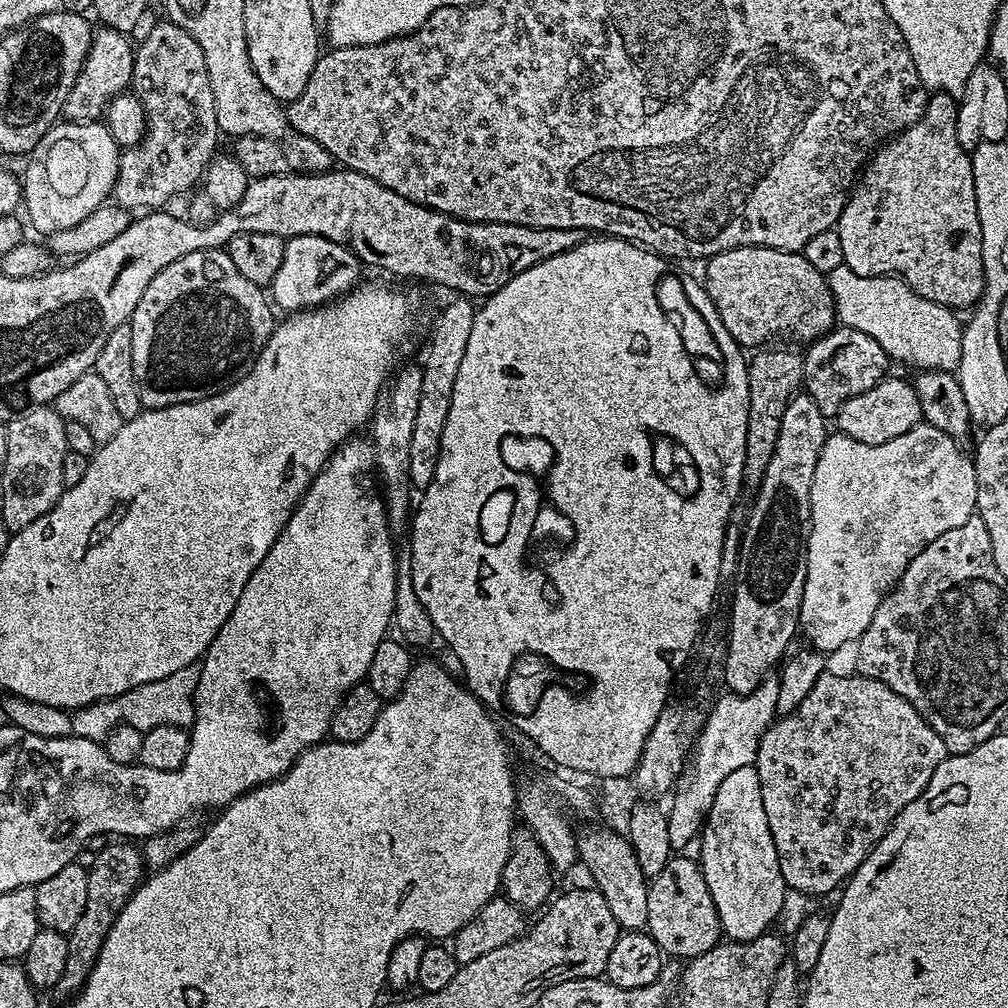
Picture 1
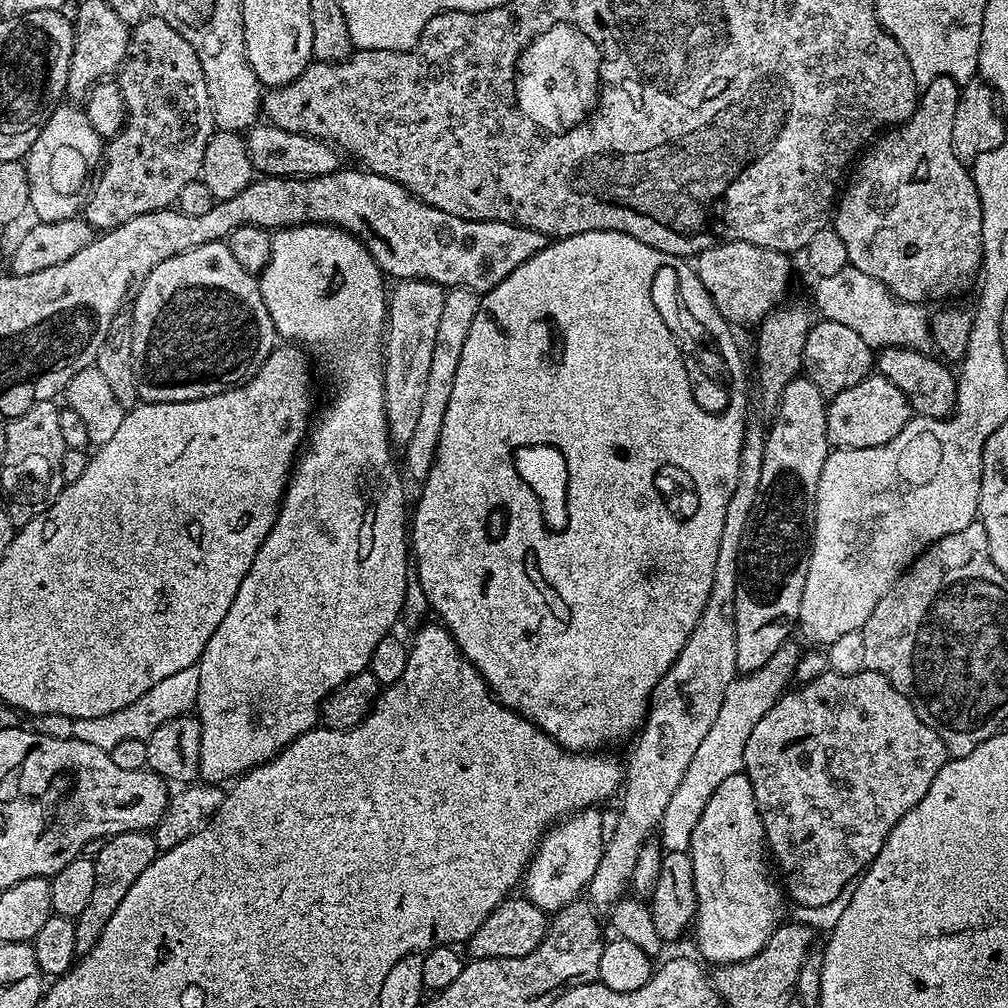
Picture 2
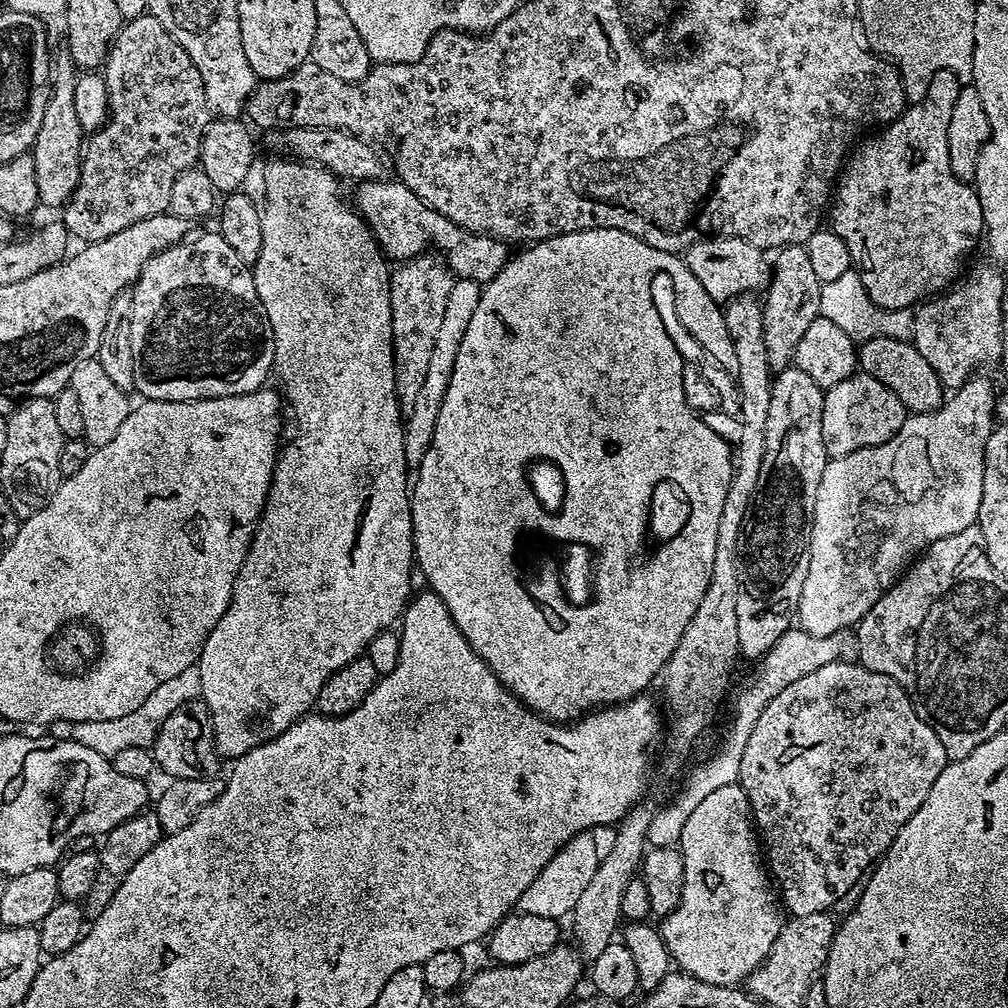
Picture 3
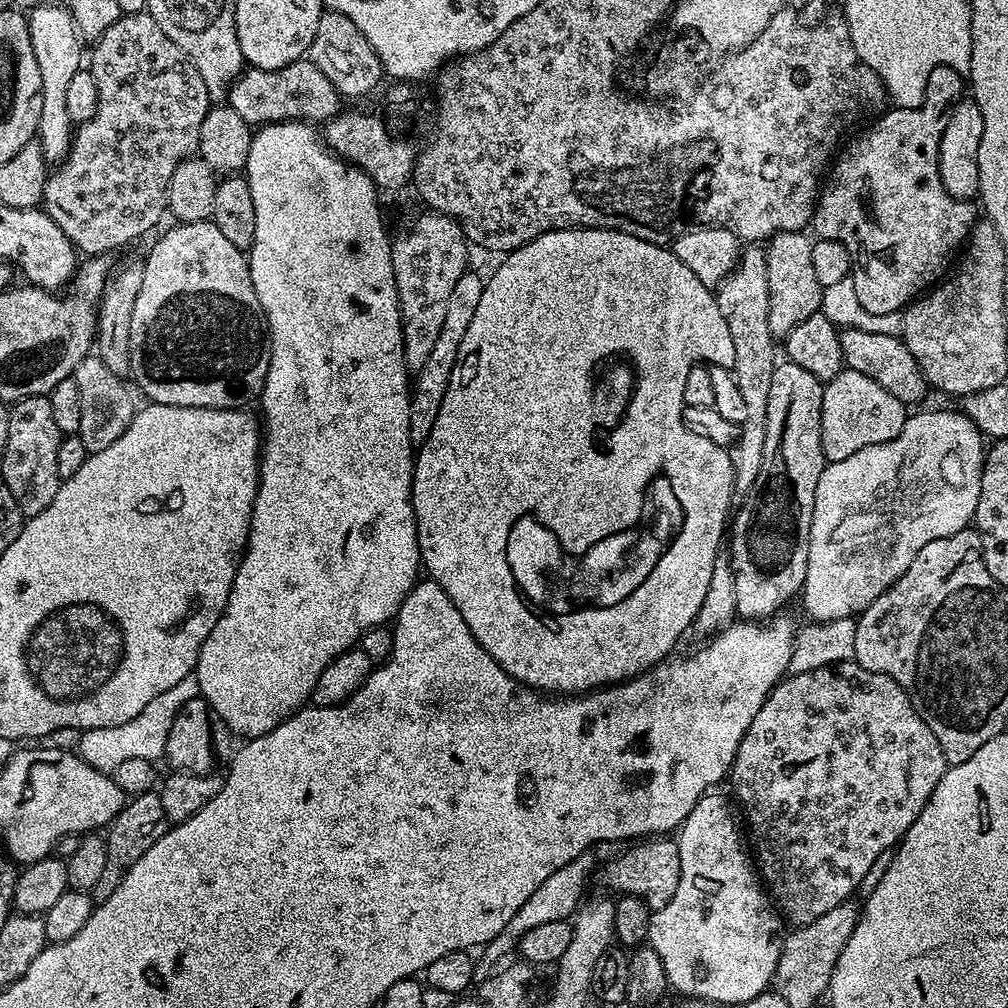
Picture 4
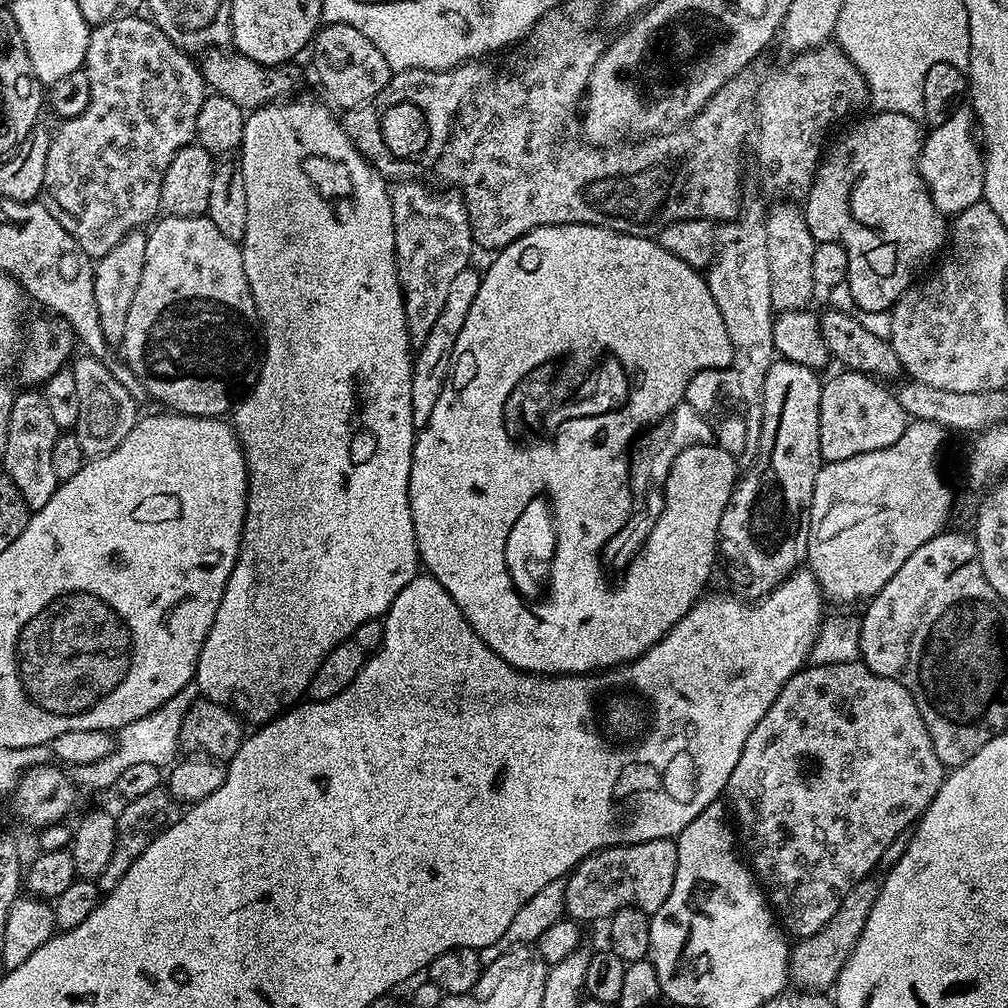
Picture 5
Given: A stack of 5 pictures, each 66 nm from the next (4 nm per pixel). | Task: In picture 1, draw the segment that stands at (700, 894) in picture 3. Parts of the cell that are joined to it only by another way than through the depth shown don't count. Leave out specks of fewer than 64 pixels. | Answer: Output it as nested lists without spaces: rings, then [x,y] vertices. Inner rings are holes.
[[[753,765],[739,767],[738,770],[731,771],[729,775],[722,781],[722,786],[718,788],[718,792],[714,797],[714,804],[710,807],[708,817],[704,820],[703,829],[699,836],[699,859],[698,863],[702,874],[706,878],[706,886],[710,888],[710,898],[714,900],[714,906],[718,912],[720,919],[720,931],[729,941],[739,942],[741,940],[753,940],[759,936],[763,936],[769,931],[780,919],[780,915],[785,911],[786,899],[784,900],[784,892],[786,893],[786,885],[782,878],[782,870],[778,862],[778,850],[774,846],[774,834],[770,834],[770,822],[766,822],[766,806],[762,806],[762,786],[758,782],[758,770]]]

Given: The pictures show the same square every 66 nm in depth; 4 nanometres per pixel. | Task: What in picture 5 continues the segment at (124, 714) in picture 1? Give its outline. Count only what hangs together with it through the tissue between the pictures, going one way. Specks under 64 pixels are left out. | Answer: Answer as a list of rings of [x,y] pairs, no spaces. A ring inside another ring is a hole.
[[[195,683],[186,685],[170,702],[162,702],[158,710],[146,714],[146,718],[138,718],[138,722],[130,722],[122,726],[114,736],[115,747],[104,758],[92,764],[82,765],[75,769],[80,779],[79,787],[115,789],[116,776],[122,774],[129,766],[158,766],[163,769],[177,759],[176,751],[181,751],[180,731],[182,722],[190,710],[190,706],[198,699],[198,689]]]

